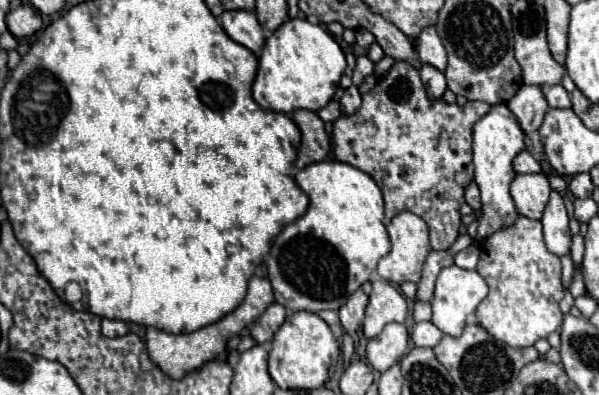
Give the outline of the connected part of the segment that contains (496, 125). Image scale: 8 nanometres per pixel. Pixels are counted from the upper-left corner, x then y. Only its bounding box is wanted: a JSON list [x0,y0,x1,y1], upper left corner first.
[472,104,524,240]

